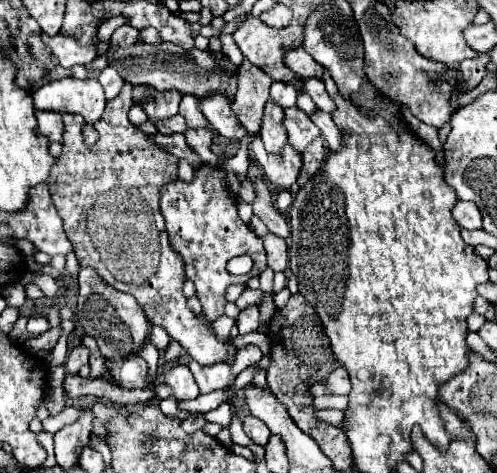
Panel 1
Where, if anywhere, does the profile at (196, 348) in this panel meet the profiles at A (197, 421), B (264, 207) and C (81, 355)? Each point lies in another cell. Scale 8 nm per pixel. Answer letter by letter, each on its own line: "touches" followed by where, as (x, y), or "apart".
A: apart
B: apart
C: apart

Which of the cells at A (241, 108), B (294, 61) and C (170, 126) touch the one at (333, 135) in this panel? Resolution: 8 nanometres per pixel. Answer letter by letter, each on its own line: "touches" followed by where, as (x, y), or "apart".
A: apart
B: apart
C: apart

